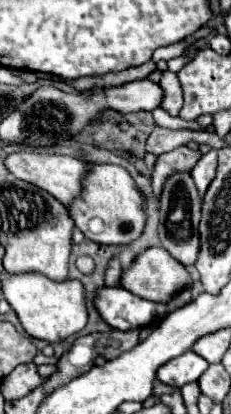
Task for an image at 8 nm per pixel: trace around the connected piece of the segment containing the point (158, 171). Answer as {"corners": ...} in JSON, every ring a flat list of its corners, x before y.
{"corners":[[180,146,172,152,166,152,162,156,158,156,154,172,152,172,152,188,154,188,154,196,160,198,162,188,166,184,166,180,176,174,176,172,192,172,192,168,196,166,196,162,202,158,200,150,190,150,188,146]]}

